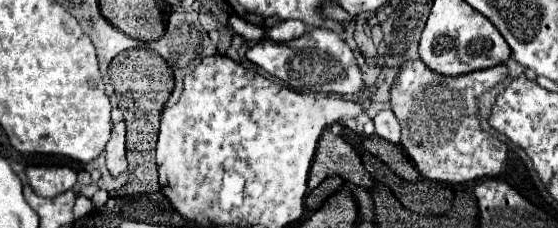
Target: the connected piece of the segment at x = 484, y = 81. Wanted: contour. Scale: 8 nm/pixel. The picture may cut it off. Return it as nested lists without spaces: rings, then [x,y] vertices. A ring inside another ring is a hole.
[[[421,59],[403,63],[391,89],[391,109],[401,123],[401,145],[423,177],[445,183],[467,183],[495,177],[509,169],[507,145],[485,133],[477,117],[477,97],[503,83],[507,73],[507,67],[499,65],[461,75],[461,79],[443,79]]]

